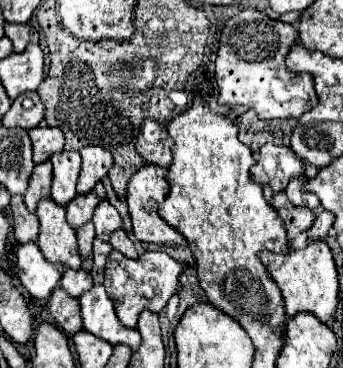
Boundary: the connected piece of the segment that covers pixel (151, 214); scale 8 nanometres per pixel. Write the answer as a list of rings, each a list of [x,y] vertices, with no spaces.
[[[148,164],[142,166],[142,170],[138,170],[130,182],[128,182],[128,210],[132,216],[132,226],[134,226],[134,236],[140,242],[146,244],[158,244],[158,246],[184,246],[186,238],[174,230],[168,222],[164,222],[158,214],[158,206],[164,202],[166,194],[168,194],[168,168],[156,166],[156,164]]]

